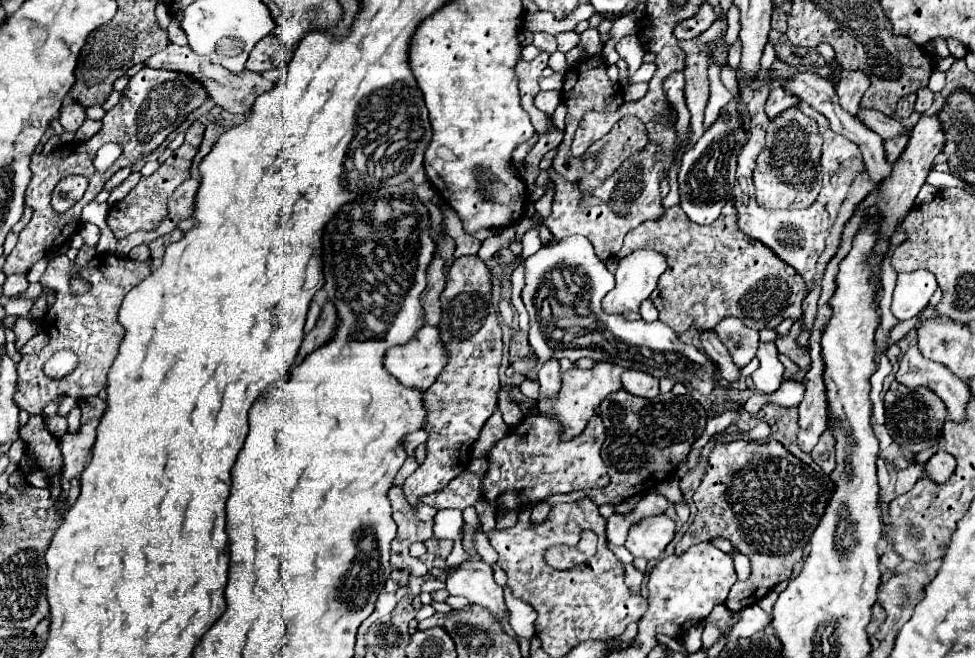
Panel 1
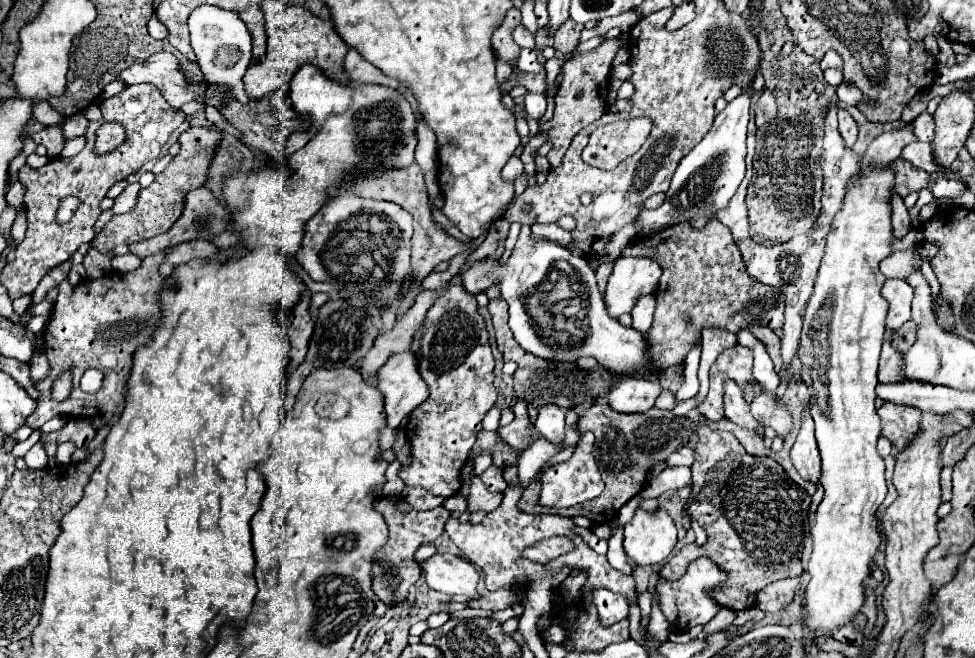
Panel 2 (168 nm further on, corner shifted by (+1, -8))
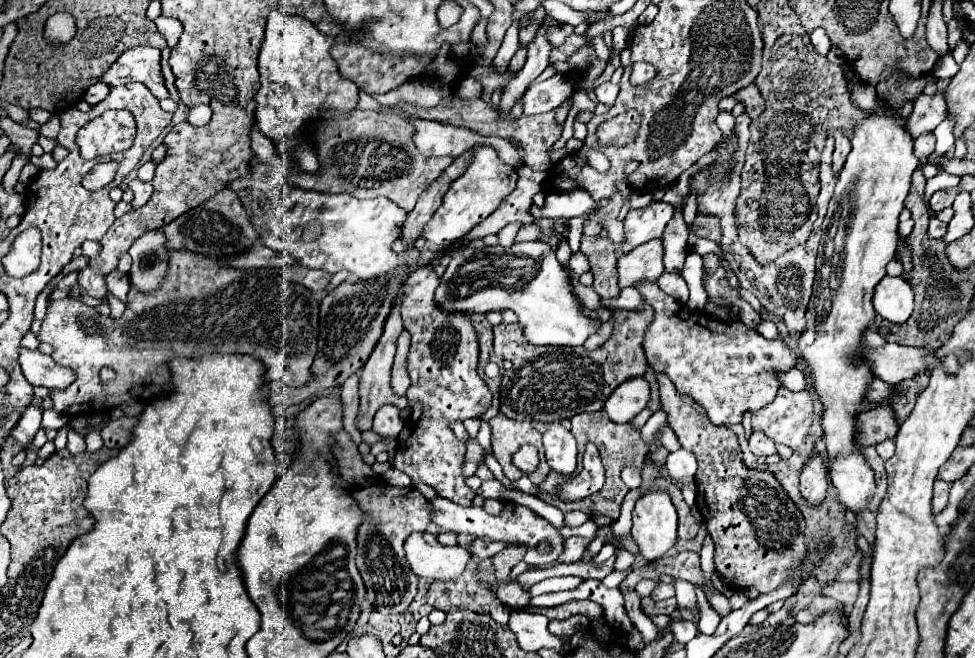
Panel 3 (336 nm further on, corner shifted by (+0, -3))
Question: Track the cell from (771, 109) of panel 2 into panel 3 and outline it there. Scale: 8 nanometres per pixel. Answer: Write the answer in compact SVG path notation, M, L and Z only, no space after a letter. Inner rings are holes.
M747 86L745 90L739 90L735 94L735 98L743 100L745 112L749 114L749 118L757 118L765 110L765 100L763 100L761 90L757 86Z

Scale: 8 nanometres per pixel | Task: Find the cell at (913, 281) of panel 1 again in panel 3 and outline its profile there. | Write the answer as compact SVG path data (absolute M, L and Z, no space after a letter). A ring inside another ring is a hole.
M885 276L873 296L875 312L895 324L907 322L913 312L913 290L903 276Z

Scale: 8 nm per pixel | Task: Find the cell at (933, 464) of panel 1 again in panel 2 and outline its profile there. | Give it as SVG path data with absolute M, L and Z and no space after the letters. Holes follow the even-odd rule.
M942 469L942 501L950 501L952 495L952 469Z

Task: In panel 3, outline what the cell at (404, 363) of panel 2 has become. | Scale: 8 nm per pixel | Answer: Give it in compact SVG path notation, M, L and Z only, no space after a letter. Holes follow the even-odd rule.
M393 404L381 406L373 418L373 430L381 434L383 438L395 438L403 428L403 422L399 418L399 408Z

